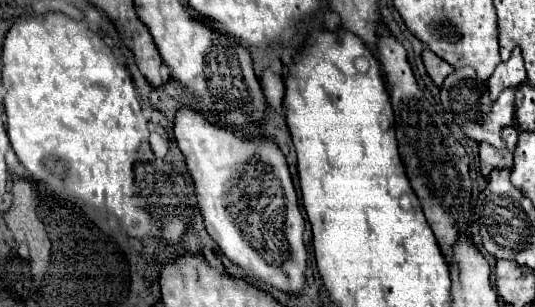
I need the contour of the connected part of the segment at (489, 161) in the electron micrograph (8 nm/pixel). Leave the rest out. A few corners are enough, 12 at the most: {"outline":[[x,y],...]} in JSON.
{"outline":[[479,144],[481,174],[487,178],[495,168],[499,152]]}

